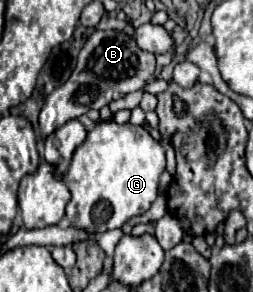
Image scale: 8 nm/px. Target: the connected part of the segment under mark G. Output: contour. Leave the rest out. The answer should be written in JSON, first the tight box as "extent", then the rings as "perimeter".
{"extent":[64,120,164,234],"perimeter":[[[114,120],[98,122],[72,154],[72,162],[64,174],[64,182],[72,194],[66,206],[66,218],[74,228],[92,234],[120,228],[132,216],[144,214],[152,206],[164,168],[164,146],[144,126],[130,122],[116,124]]]}

